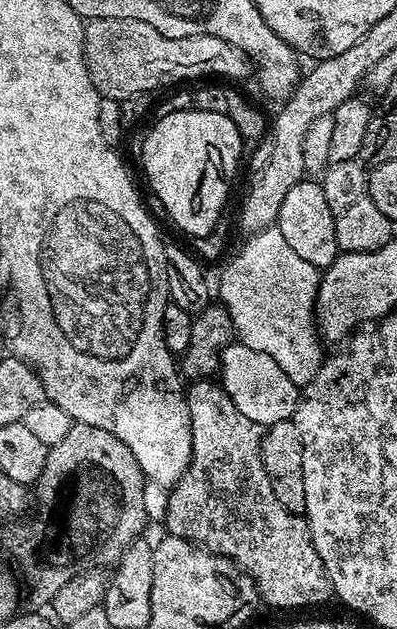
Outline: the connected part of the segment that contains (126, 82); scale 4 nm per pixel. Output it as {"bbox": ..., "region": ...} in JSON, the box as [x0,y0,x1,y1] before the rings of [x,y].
{"bbox":[85,17,251,101],"region":[[[115,17],[85,23],[85,64],[97,94],[118,101],[135,93],[156,92],[161,79],[197,79],[200,75],[245,79],[251,75],[249,56],[219,37],[192,35],[172,39],[143,21]]]}

